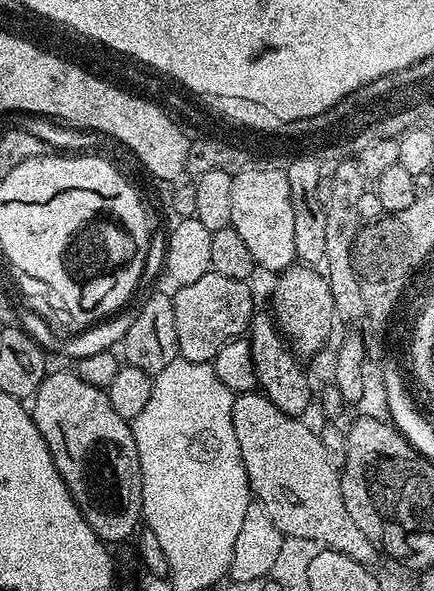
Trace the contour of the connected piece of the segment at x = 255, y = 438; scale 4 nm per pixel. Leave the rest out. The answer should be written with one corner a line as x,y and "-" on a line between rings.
262,392
236,396
233,435
237,435
237,447
241,447
251,492
262,502
284,538
316,541
316,546
336,549
357,563
374,566
374,561
381,557
380,550
365,536
361,527
353,523
349,511
345,511
345,499
339,486
340,470
328,462
320,434
305,422
285,415
281,407
273,407

